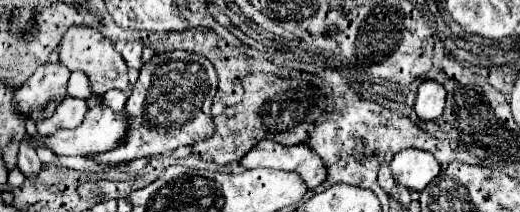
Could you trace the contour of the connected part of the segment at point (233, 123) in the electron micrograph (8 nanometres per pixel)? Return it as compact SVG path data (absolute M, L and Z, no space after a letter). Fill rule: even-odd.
M247 73L241 83L245 89L243 101L223 109L223 113L215 117L215 135L193 145L193 153L205 161L221 165L239 161L263 139L273 139L283 145L303 143L311 127L327 111L327 85L317 75L283 79L275 73Z

